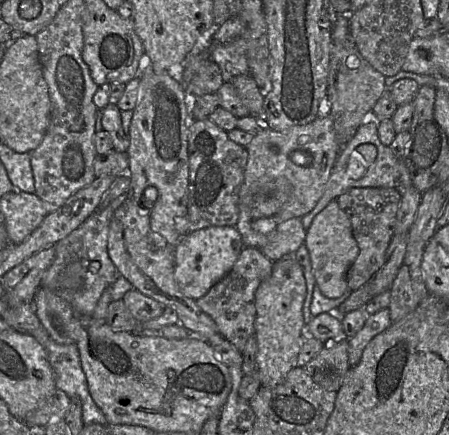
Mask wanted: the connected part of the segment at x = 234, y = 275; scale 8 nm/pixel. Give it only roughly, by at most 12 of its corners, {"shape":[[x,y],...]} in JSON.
{"shape":[[243,248],[197,306],[242,353],[254,335],[255,292],[272,270]]}

